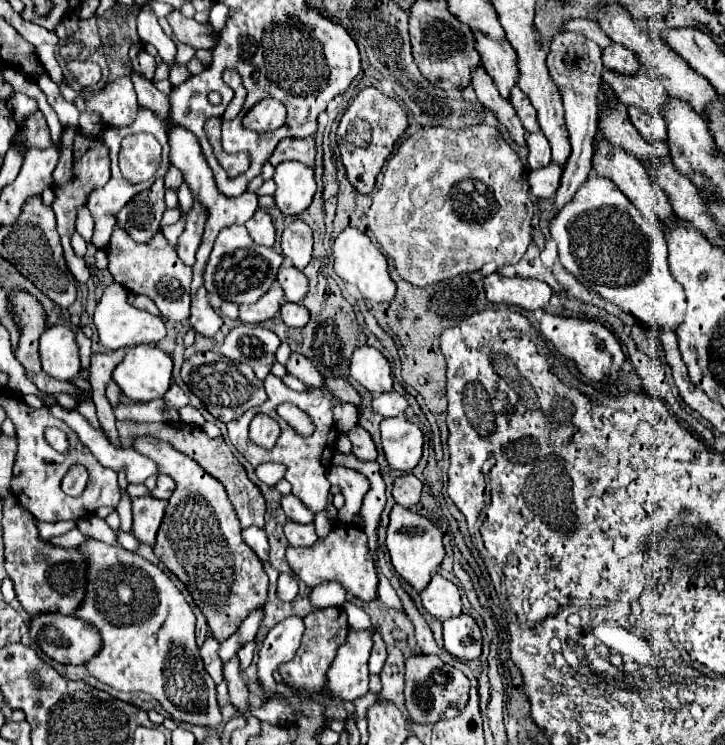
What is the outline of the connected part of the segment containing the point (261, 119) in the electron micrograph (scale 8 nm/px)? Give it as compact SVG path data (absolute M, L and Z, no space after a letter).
M264 98L256 102L242 118L244 128L254 132L268 132L280 128L286 118L286 106L274 98Z

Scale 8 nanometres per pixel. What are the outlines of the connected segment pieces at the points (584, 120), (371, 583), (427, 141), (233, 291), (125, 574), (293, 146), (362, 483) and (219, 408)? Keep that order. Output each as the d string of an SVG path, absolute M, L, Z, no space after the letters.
M563 32L560 36L555 36L550 44L548 56L546 56L546 66L550 70L550 76L554 84L560 88L564 108L566 108L566 128L570 132L570 144L572 144L572 154L568 158L568 164L564 166L560 186L552 198L554 210L562 210L580 184L586 182L590 170L592 170L592 154L594 154L594 138L598 130L598 92L600 92L600 82L602 82L602 50L592 44L584 34L580 32Z
M340 524L338 528L334 526L332 532L328 534L328 538L318 540L316 544L312 544L308 548L288 546L286 560L292 568L292 572L300 580L304 580L306 586L310 586L310 588L318 586L324 580L336 580L362 602L372 602L378 598L378 572L376 572L376 564L370 554L366 534L362 528L344 526L344 524Z
M486 122L478 124L478 128L464 128L460 132L448 128L422 128L414 136L402 140L386 162L380 186L372 192L372 206L368 212L372 234L394 260L396 272L414 286L428 286L458 274L474 272L488 262L498 266L516 264L532 240L532 216L534 200L532 196L528 198L524 166L516 152Z
M236 224L228 226L218 234L218 238L214 242L214 250L206 262L206 268L202 274L204 288L212 294L218 294L222 300L228 300L234 304L242 304L242 302L252 304L264 292L268 292L272 282L276 280L282 260L284 258L280 254L276 254L272 248L254 244L246 226L236 226Z
M88 538L84 544L78 546L78 552L84 554L88 566L86 596L76 608L74 616L86 620L88 624L94 624L100 630L102 638L102 650L84 664L88 672L120 692L152 694L176 722L216 728L222 722L222 714L216 702L216 684L204 672L204 664L194 642L196 618L174 582L156 564L144 560L136 552L124 550L122 546L110 546L100 540Z
M288 138L282 140L276 150L270 156L270 164L276 166L280 162L286 160L298 160L306 166L314 166L314 156L316 156L316 148L314 148L314 138Z
M332 466L332 470L328 472L328 480L330 480L330 484L340 486L342 494L346 498L346 504L342 506L342 510L338 510L340 522L344 522L344 524L352 522L352 516L360 512L362 500L370 488L368 478L356 470L352 470L352 468Z
M196 352L184 360L180 372L184 384L190 388L194 396L202 400L206 410L220 422L228 424L234 418L240 418L246 410L262 404L266 400L266 392L260 380L256 380L252 368L242 362L228 360L218 352Z

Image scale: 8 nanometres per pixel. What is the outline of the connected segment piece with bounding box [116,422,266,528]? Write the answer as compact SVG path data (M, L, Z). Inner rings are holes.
M118 422L116 424L118 434L120 434L120 442L124 448L132 448L134 440L140 436L152 436L156 440L168 442L170 446L174 446L176 450L180 450L182 454L190 456L192 460L196 460L208 474L212 474L214 478L218 478L226 492L230 502L234 504L234 510L238 514L238 520L242 524L242 528L246 526L264 526L264 512L266 512L266 504L264 498L258 490L258 486L254 482L248 480L244 466L236 460L236 456L230 452L230 448L226 446L224 438L208 438L198 426L194 424L184 424L184 422L160 422L160 424L134 424L134 422ZM156 428L156 430L154 430Z

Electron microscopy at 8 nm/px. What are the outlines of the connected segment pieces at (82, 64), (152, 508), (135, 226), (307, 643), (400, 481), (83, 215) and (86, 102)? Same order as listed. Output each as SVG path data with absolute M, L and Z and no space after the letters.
M74 60L68 62L67 67L84 88L92 88L100 80L100 68L96 62Z
M140 496L140 498L134 498L132 506L134 506L134 524L132 524L134 536L140 542L152 546L156 540L156 530L164 516L166 502L156 500L154 496Z
M156 178L150 190L134 196L120 210L118 226L136 242L150 242L160 230L164 210L164 180Z
M324 608L324 610L314 610L304 618L306 624L306 632L302 636L302 644L296 652L296 658L286 662L284 666L278 668L282 680L286 686L290 686L296 694L304 696L304 698L314 698L314 700L322 700L324 692L326 692L326 684L328 684L328 668L334 662L336 650L344 644L346 636L348 636L348 616L344 612L344 608Z
M404 474L394 480L392 496L404 508L414 508L420 500L420 492L422 492L422 482L414 474Z
M80 206L80 208L78 208L78 218L76 218L76 232L82 234L82 238L84 238L86 242L90 242L92 228L94 228L94 218L92 218L90 210L88 210L86 206Z
M128 76L116 78L108 82L104 88L90 94L90 98L78 96L74 106L80 112L94 112L100 116L100 122L106 128L122 128L130 126L137 116L138 99L132 88L132 80Z

